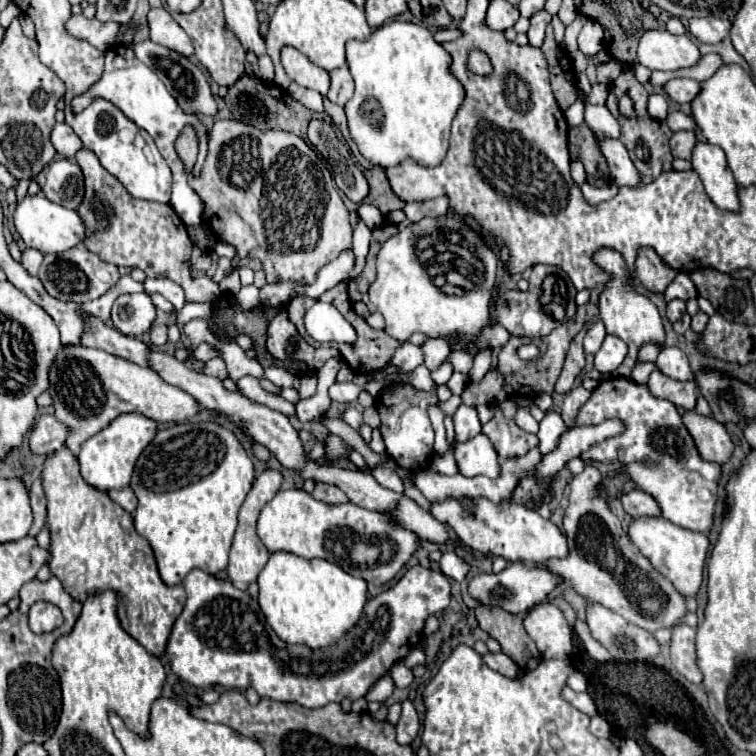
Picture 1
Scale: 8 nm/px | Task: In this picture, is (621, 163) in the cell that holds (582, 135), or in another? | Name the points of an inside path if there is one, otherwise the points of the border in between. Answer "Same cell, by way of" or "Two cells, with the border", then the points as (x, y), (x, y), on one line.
Two cells, with the border (597, 138), (599, 148), (601, 149), (603, 156), (606, 158), (606, 163), (608, 163), (609, 179), (611, 182)

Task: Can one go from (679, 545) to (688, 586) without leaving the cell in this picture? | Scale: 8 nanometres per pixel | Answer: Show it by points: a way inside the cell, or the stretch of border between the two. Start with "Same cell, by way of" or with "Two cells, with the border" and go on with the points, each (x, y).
Same cell, by way of (677, 566)

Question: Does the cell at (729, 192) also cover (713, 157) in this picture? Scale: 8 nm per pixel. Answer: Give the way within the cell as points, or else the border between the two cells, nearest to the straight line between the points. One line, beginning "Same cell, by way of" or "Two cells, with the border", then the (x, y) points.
Same cell, by way of (716, 177)

